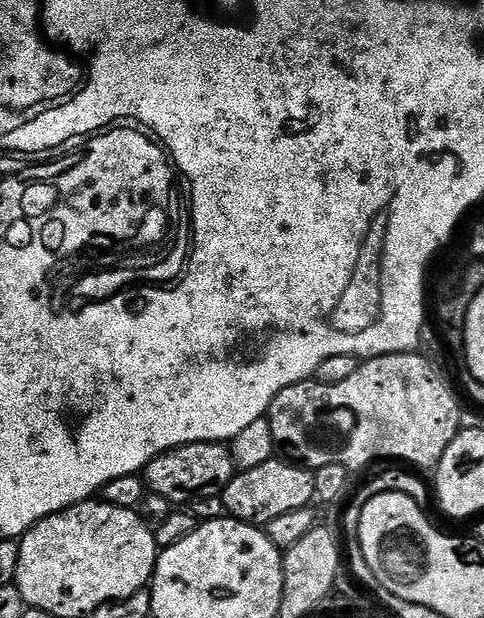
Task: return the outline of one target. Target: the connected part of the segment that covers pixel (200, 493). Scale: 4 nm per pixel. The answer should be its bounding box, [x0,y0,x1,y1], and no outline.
[141,441,237,507]

